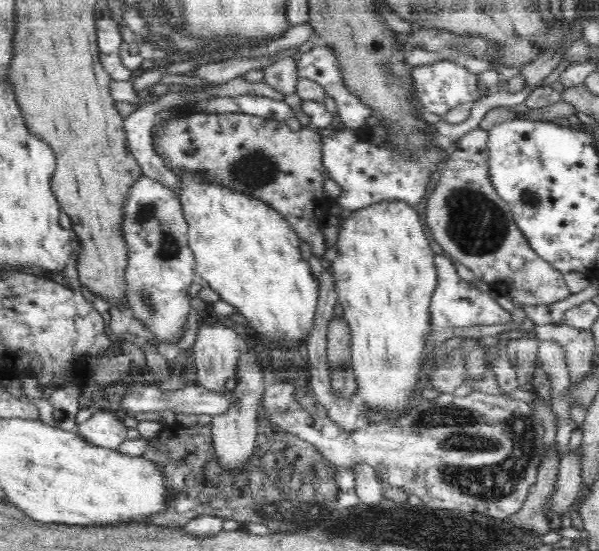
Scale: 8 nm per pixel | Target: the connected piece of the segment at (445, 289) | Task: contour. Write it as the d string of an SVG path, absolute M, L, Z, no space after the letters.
M434 254L434 264L437 264L438 283L431 297L430 318L435 326L441 328L465 328L477 324L505 324L511 322L511 313L505 311L491 296L483 294L479 289L471 288L467 281L457 275L453 265L454 260L445 254Z

